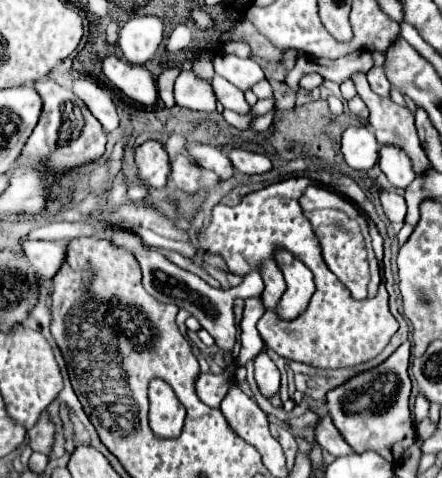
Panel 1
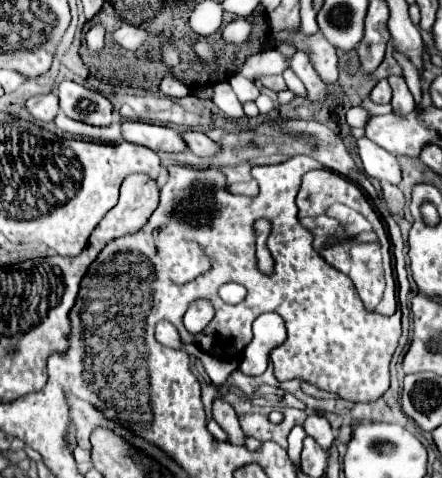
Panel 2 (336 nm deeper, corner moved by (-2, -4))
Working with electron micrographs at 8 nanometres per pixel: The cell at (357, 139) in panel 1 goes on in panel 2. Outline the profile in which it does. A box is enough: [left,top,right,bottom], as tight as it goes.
[357,137,401,185]

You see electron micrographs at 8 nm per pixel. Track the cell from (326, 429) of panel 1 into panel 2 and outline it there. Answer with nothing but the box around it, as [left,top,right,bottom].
[303,415,335,449]

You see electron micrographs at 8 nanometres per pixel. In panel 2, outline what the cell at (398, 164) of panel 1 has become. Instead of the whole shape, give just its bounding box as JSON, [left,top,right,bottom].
[387,75,415,117]

